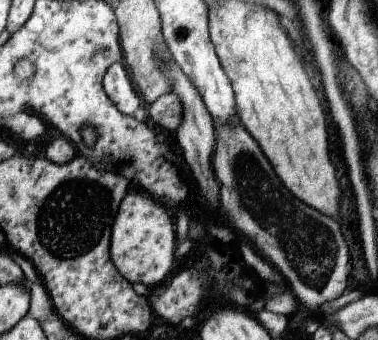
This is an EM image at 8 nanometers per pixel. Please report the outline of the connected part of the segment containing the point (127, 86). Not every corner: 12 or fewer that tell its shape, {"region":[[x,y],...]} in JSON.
{"region":[[113,63],[103,88],[123,113],[142,122],[149,116],[124,63]]}

